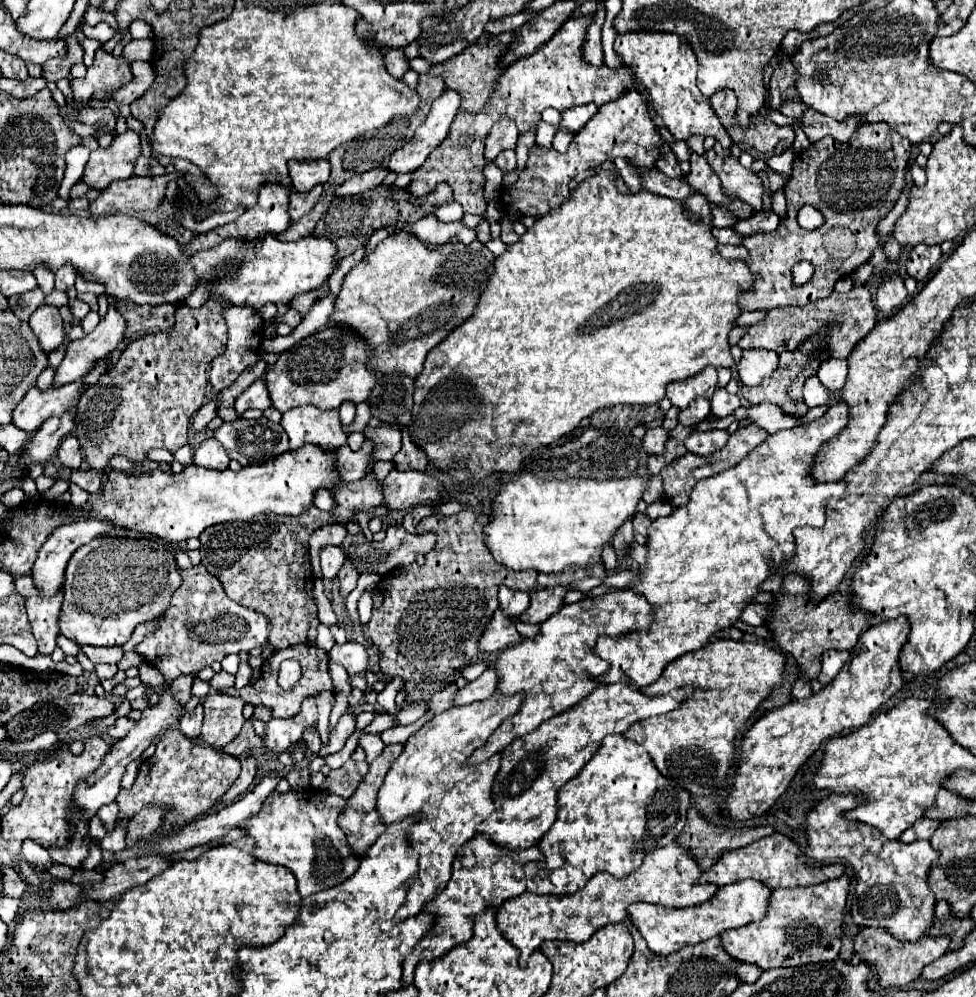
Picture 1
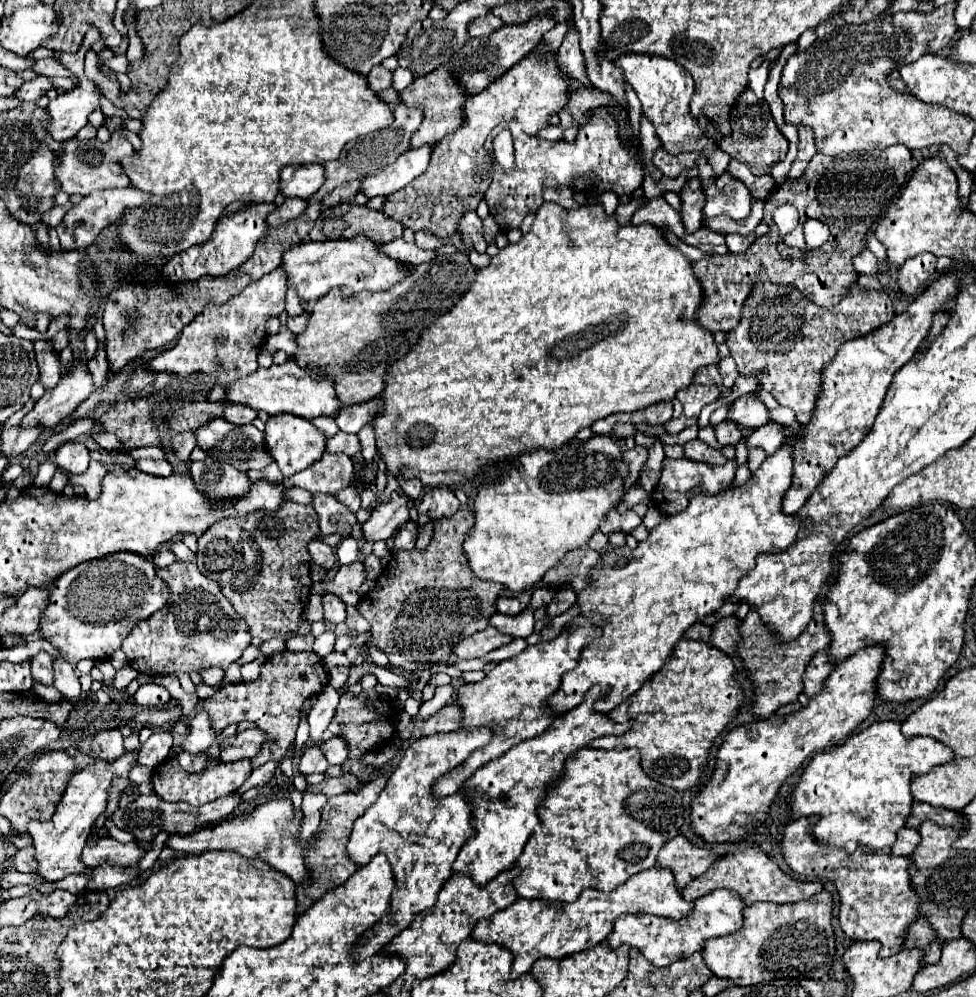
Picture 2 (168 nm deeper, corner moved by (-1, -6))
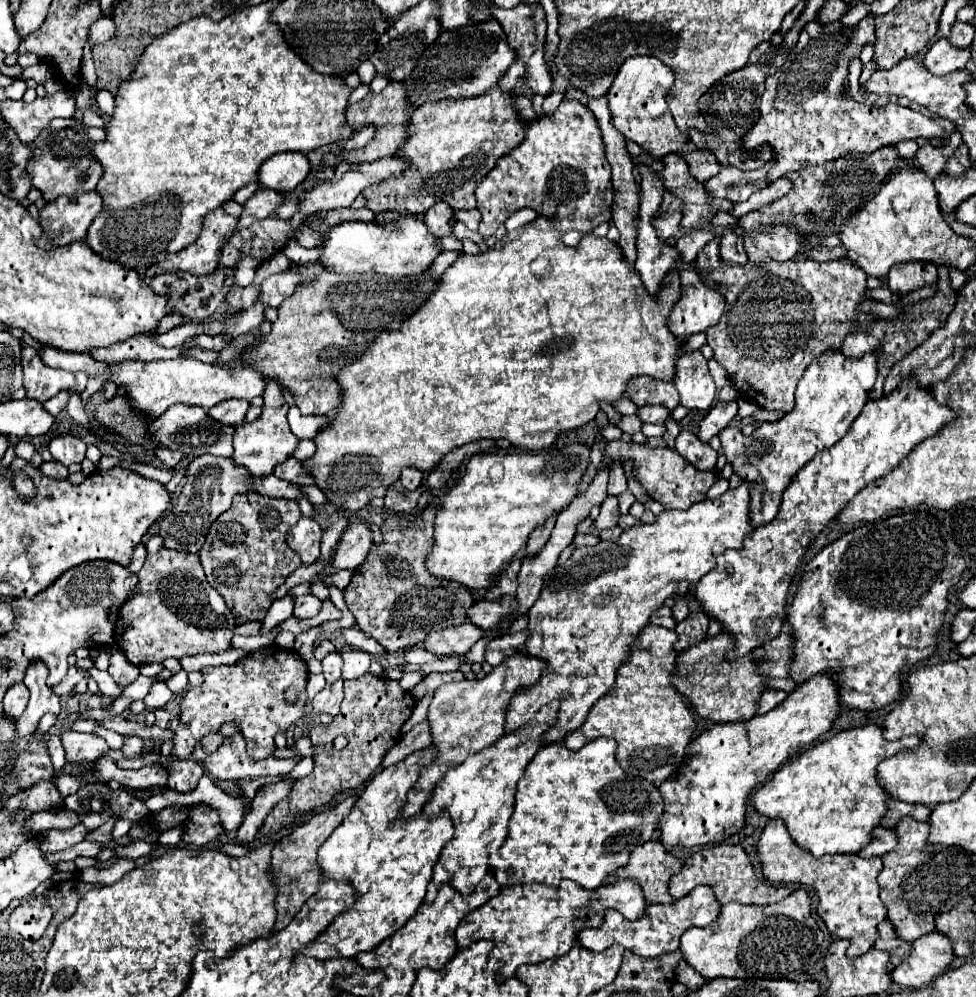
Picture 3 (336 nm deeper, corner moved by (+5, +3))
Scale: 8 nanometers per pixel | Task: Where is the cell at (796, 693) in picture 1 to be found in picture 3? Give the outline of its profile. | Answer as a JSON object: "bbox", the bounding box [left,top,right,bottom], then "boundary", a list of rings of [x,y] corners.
{"bbox":[758,690,788,714],"boundary":[[[762,690],[762,698],[760,698],[760,702],[758,702],[758,714],[766,714],[766,712],[770,712],[772,708],[776,708],[788,694],[784,692],[784,690]]]}

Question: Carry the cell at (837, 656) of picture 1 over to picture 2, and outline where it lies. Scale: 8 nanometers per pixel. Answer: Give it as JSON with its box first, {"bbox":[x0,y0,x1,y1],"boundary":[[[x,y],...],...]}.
{"bbox":[804,651,836,697],"boundary":[[[826,651],[814,655],[814,659],[808,663],[806,673],[804,673],[804,693],[808,697],[814,697],[818,695],[818,691],[822,691],[822,685],[826,677],[832,673],[834,665],[836,663],[830,661],[830,655],[826,655]]]}

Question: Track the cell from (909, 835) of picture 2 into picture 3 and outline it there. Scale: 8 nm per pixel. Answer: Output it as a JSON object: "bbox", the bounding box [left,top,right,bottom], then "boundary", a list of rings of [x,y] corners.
{"bbox":[858,828,896,858],"boundary":[[[874,828],[870,832],[870,844],[864,846],[858,856],[862,858],[870,858],[870,856],[882,856],[886,854],[888,850],[892,850],[896,846],[896,836],[892,834],[890,828]]]}

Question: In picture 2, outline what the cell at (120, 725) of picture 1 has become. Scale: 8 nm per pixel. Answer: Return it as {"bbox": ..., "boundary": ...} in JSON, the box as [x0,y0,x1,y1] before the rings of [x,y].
{"bbox":[94,729,124,761],"boundary":[[[106,729],[94,737],[94,745],[96,745],[98,759],[102,761],[118,759],[118,755],[122,755],[124,751],[124,737],[120,729]]]}

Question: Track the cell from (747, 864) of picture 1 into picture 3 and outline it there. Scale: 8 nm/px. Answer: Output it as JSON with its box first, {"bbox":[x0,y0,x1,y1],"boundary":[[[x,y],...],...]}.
{"bbox":[668,846,792,904],"boundary":[[[710,846],[710,848],[702,848],[700,852],[692,854],[682,870],[678,874],[674,874],[674,878],[670,878],[668,882],[668,892],[674,900],[680,900],[682,896],[686,896],[688,892],[692,892],[696,886],[710,886],[714,890],[714,896],[720,904],[728,904],[728,902],[740,902],[740,904],[774,904],[782,898],[786,898],[788,894],[792,894],[792,888],[788,886],[772,886],[768,882],[756,880],[754,878],[754,870],[752,864],[746,856],[746,852],[740,846]]]}

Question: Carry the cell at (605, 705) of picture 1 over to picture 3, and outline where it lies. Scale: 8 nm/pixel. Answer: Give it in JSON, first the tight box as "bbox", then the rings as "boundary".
{"bbox":[424,706,556,904],"boundary":[[[544,706],[538,714],[512,734],[502,736],[496,744],[468,756],[460,766],[450,768],[444,778],[434,786],[430,800],[424,806],[424,816],[448,810],[454,824],[454,838],[444,846],[440,860],[434,866],[424,904],[432,904],[440,886],[450,884],[460,894],[470,894],[478,882],[488,874],[488,856],[498,850],[508,834],[508,820],[514,810],[516,784],[524,768],[542,748],[542,734],[554,726],[556,706]]]}

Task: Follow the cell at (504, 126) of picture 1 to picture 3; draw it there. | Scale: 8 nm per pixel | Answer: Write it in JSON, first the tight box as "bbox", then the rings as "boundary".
{"bbox":[476,100,612,238],"boundary":[[[564,100],[552,114],[528,122],[524,132],[522,144],[500,158],[476,188],[476,208],[482,214],[478,232],[486,238],[494,236],[498,226],[520,208],[532,208],[550,218],[560,234],[568,230],[586,234],[598,224],[610,222],[612,178],[594,114],[576,100]]]}

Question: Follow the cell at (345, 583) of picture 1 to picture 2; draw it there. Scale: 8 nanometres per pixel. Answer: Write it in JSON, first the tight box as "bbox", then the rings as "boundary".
{"bbox":[324,593,346,623],"boundary":[[[334,593],[324,595],[324,617],[334,623],[346,621],[346,603],[342,601],[342,597],[338,597]]]}

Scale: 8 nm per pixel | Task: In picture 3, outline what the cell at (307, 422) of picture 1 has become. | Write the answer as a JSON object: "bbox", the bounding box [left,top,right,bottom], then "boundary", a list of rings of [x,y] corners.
{"bbox":[230,382,298,476],"boundary":[[[270,382],[264,390],[262,416],[256,422],[246,422],[246,424],[236,426],[236,430],[234,430],[234,442],[232,442],[234,452],[232,452],[230,458],[234,460],[236,466],[244,466],[250,474],[260,476],[260,474],[272,474],[276,464],[290,458],[290,454],[298,446],[298,438],[288,428],[286,412],[288,412],[288,404],[284,402],[284,396],[282,396],[280,388]]]}

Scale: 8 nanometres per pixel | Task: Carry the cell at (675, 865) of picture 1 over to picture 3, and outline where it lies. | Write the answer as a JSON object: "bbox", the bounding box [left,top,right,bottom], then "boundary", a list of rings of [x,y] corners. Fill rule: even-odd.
{"bbox":[456,882,648,980],"boundary":[[[530,882],[530,884],[514,884],[504,886],[498,896],[490,898],[484,906],[474,910],[460,922],[456,928],[458,948],[468,948],[470,942],[492,940],[494,950],[492,958],[502,962],[498,970],[500,980],[508,980],[514,976],[516,968],[522,964],[538,964],[550,958],[558,958],[566,954],[576,944],[576,934],[582,928],[596,928],[602,922],[602,914],[612,908],[618,910],[624,918],[632,920],[642,914],[648,906],[644,902],[644,894],[636,882],[616,882],[612,886],[600,886],[596,890],[584,890],[576,886],[576,882],[562,882],[558,886]],[[580,906],[588,906],[594,910],[594,918],[582,922],[576,920],[574,910]]]}

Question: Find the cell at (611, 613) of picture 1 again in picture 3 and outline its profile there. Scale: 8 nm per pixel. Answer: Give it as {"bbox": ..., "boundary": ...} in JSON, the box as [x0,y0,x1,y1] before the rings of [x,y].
{"bbox":[400,652,544,818],"boundary":[[[522,652],[506,658],[500,666],[494,666],[490,674],[482,680],[462,680],[442,684],[432,698],[428,708],[428,724],[432,734],[432,748],[438,752],[432,764],[420,770],[420,778],[414,788],[408,792],[406,804],[400,808],[400,818],[410,818],[422,812],[428,802],[436,782],[446,774],[448,768],[462,764],[470,754],[480,752],[486,746],[492,746],[500,736],[504,736],[504,712],[512,694],[526,684],[536,684],[542,674],[544,662],[538,658],[528,658]]]}

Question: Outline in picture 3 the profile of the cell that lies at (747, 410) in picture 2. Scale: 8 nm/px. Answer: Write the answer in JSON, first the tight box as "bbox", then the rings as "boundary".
{"bbox":[698,402,738,442],"boundary":[[[716,402],[714,408],[700,422],[700,428],[698,428],[700,442],[708,442],[714,434],[724,430],[728,426],[728,422],[736,416],[736,412],[738,412],[736,402]]]}

